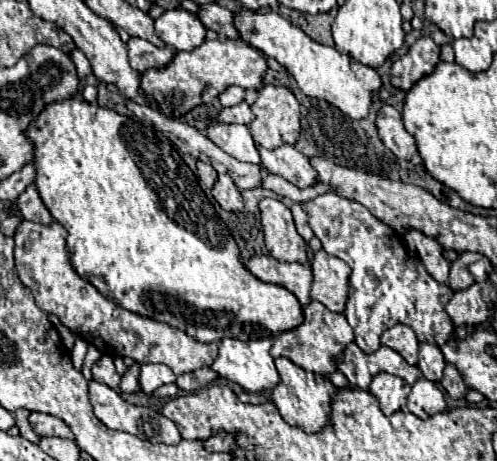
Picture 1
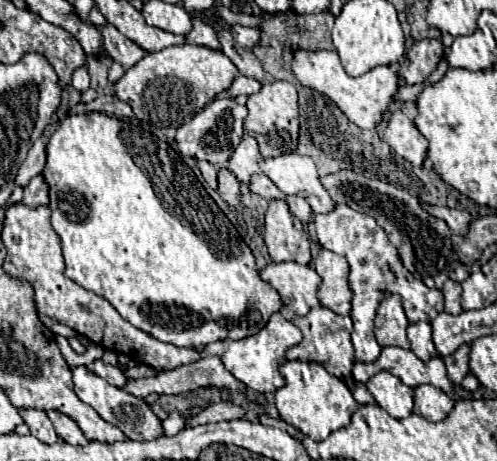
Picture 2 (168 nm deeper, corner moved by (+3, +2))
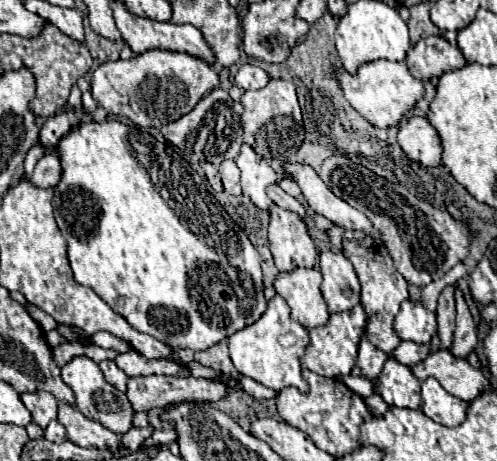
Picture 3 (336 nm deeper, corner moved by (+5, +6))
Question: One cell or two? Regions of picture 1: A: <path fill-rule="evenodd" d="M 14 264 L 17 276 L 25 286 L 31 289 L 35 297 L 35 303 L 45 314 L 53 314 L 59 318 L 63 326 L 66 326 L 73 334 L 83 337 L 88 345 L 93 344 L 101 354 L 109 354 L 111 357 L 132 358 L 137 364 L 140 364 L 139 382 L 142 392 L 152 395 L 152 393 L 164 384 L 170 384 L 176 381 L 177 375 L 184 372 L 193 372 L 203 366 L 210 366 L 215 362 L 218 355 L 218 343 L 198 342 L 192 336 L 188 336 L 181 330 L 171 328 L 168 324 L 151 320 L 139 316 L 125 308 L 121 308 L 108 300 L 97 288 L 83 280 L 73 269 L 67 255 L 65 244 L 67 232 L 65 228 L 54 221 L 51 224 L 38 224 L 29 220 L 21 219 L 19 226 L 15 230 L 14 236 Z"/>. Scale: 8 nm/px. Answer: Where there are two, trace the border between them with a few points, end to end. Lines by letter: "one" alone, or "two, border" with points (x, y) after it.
A: two, border (140, 365), (142, 363), (164, 363), (176, 375)

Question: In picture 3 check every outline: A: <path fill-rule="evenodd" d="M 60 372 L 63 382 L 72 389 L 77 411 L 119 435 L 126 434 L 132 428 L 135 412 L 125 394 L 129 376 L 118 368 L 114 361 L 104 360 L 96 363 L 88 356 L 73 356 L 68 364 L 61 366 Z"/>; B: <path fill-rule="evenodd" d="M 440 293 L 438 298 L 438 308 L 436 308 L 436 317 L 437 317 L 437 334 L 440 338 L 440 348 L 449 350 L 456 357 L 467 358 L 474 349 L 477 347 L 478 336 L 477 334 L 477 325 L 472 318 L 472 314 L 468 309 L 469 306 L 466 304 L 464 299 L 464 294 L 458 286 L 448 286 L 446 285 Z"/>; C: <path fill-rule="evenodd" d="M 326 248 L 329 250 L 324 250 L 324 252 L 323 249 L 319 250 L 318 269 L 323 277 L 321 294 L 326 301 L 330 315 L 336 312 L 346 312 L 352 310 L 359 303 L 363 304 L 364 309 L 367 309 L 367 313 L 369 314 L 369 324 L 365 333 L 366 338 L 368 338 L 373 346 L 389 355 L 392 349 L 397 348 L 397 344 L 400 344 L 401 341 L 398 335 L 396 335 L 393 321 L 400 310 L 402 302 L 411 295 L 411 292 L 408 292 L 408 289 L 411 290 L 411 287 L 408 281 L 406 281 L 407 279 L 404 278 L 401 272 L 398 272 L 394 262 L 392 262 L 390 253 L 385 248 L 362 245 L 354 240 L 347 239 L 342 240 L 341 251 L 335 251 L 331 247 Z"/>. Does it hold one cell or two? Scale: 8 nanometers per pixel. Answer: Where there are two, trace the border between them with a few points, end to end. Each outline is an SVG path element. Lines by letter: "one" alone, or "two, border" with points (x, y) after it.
A: two, border (99, 363), (98, 367), (103, 377), (113, 386), (125, 392)
B: two, border (453, 286), (452, 298), (454, 300), (455, 317), (453, 339), (450, 348)
C: two, border (341, 250), (341, 253), (351, 263), (356, 278), (359, 281), (361, 302)

